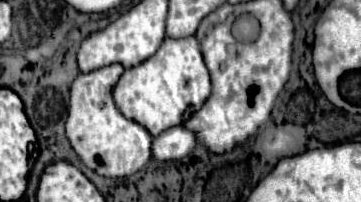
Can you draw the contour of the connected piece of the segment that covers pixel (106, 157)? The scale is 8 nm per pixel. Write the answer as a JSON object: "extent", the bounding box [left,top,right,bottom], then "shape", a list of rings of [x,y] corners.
{"extent":[66,64,152,178],"shape":[[[110,64],[100,70],[80,74],[70,88],[70,108],[66,136],[80,160],[106,178],[122,178],[138,172],[152,158],[152,134],[134,120],[128,120],[112,100],[112,86],[124,68]]]}

